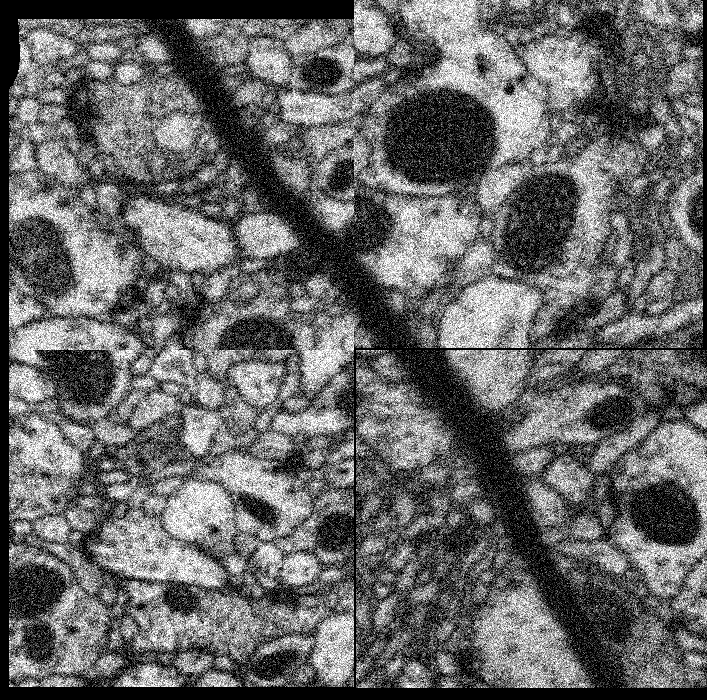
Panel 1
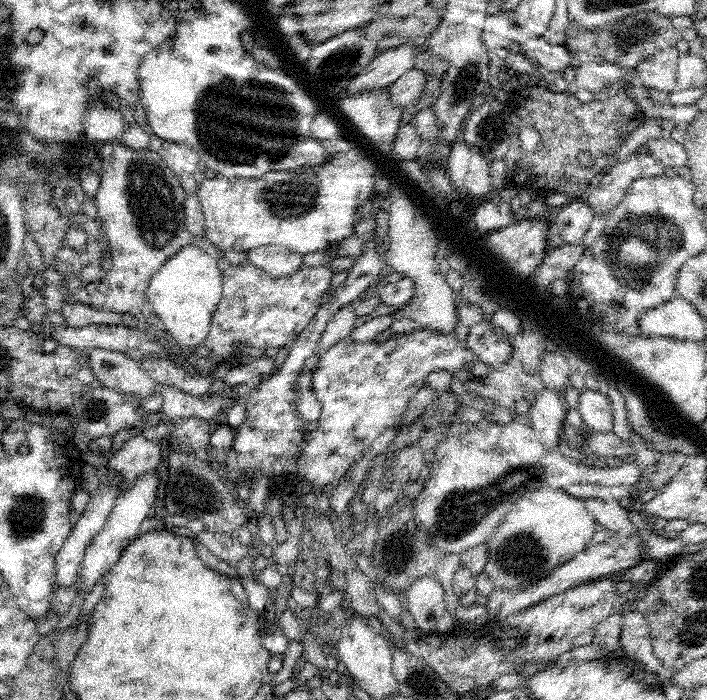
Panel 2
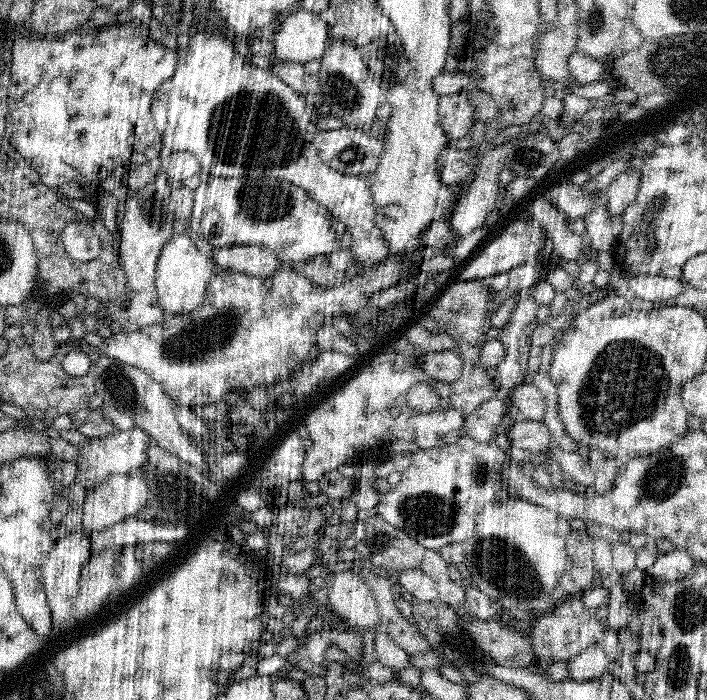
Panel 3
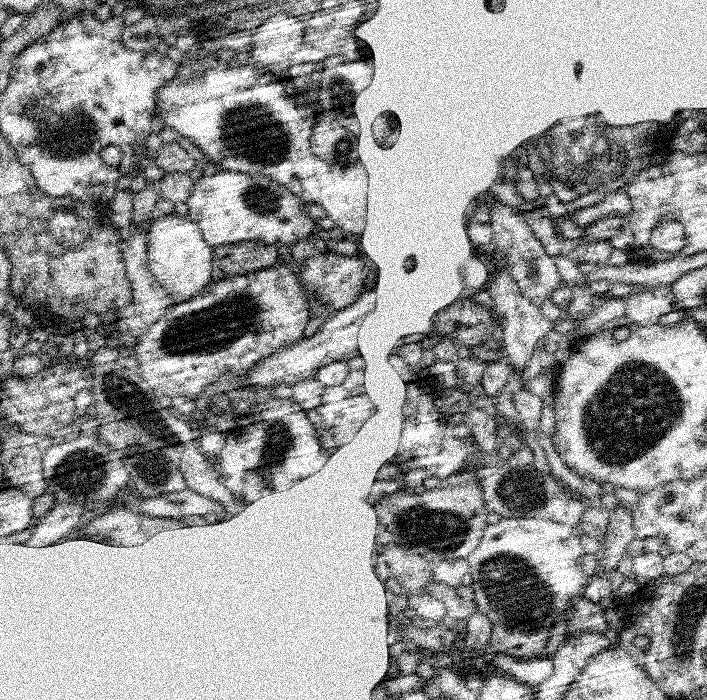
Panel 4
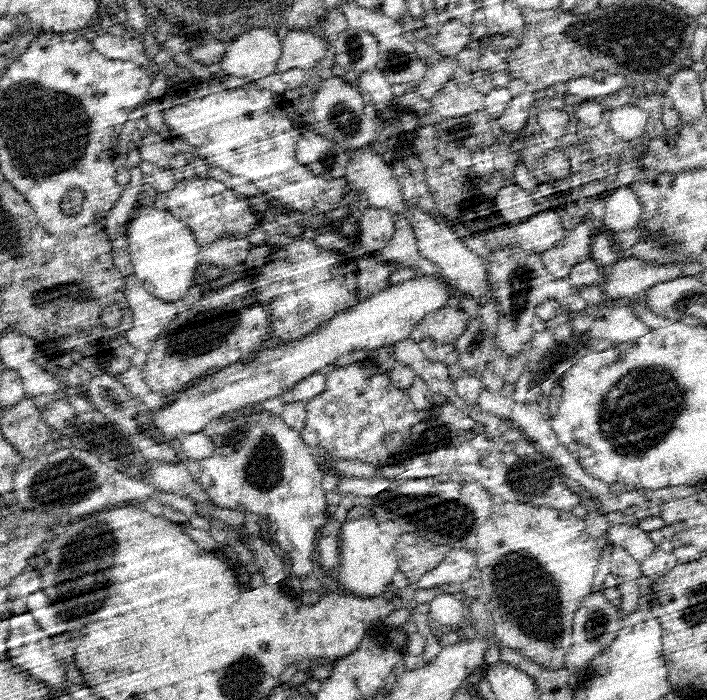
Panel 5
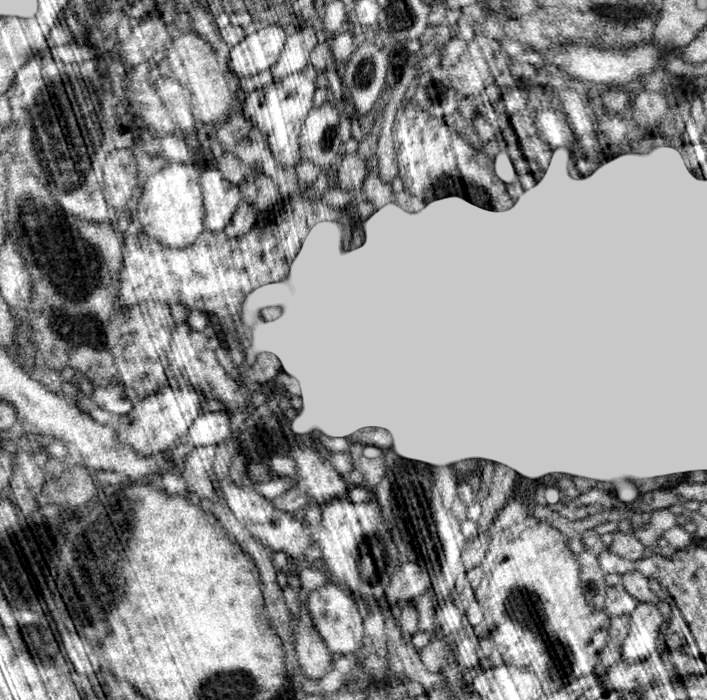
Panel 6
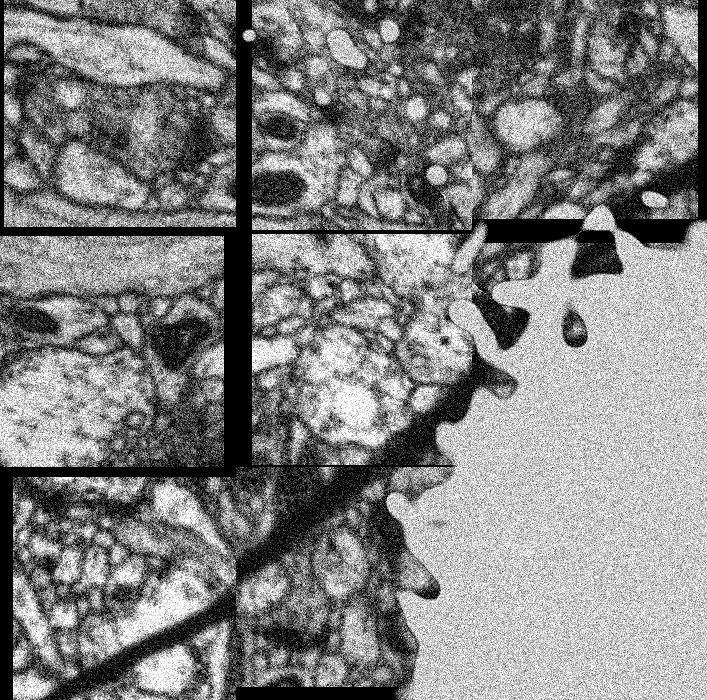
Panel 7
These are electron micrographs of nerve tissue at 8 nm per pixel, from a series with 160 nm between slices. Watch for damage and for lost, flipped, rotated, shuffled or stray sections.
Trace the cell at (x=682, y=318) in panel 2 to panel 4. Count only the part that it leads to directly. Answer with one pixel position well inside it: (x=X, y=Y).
(x=645, y=308)

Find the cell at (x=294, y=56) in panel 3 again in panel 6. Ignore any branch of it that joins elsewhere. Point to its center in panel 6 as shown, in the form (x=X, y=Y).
(x=262, y=50)

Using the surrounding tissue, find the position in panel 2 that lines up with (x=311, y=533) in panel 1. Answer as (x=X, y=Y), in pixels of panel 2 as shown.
(x=422, y=545)

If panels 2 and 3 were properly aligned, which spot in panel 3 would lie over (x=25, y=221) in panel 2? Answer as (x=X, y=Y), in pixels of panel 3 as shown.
(x=35, y=229)

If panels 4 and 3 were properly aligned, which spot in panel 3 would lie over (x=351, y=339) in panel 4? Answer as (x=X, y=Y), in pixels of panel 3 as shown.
(x=357, y=348)

